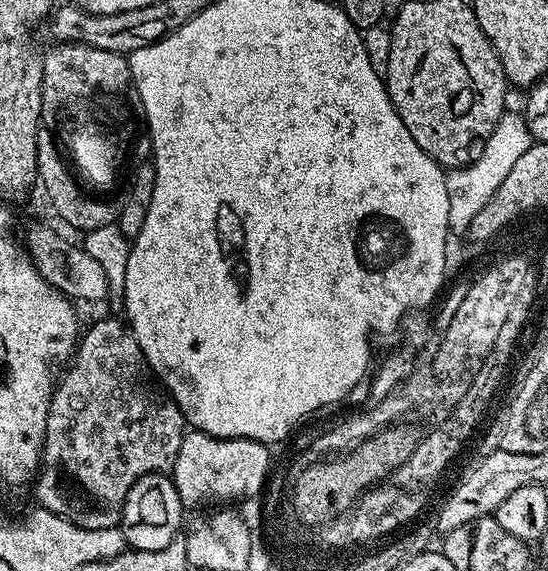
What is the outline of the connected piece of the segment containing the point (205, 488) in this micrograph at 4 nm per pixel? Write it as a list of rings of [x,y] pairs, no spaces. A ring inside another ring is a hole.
[[[187,430],[180,441],[180,449],[174,458],[172,468],[173,483],[179,493],[183,508],[202,507],[205,503],[230,505],[233,499],[250,499],[253,495],[261,496],[271,472],[271,448],[265,443],[251,439],[217,439],[215,435],[205,435],[203,431]]]

